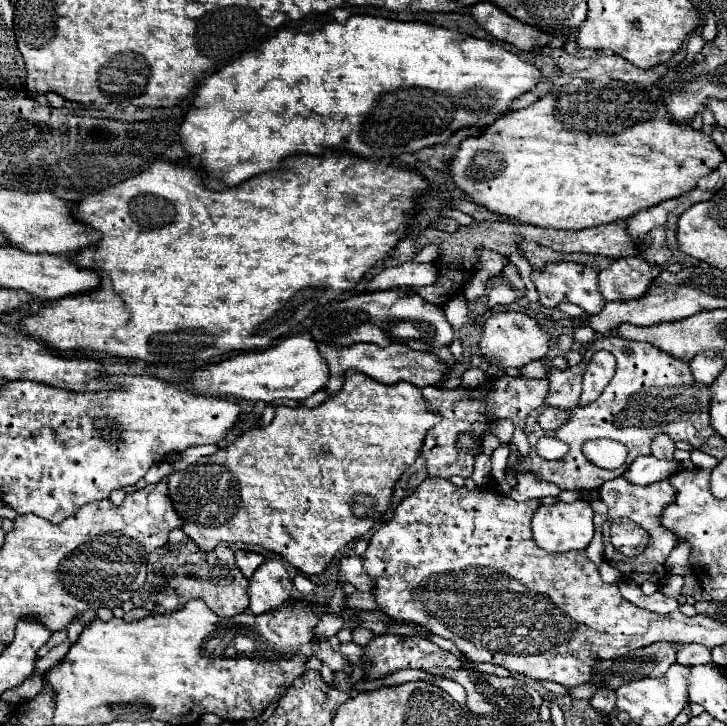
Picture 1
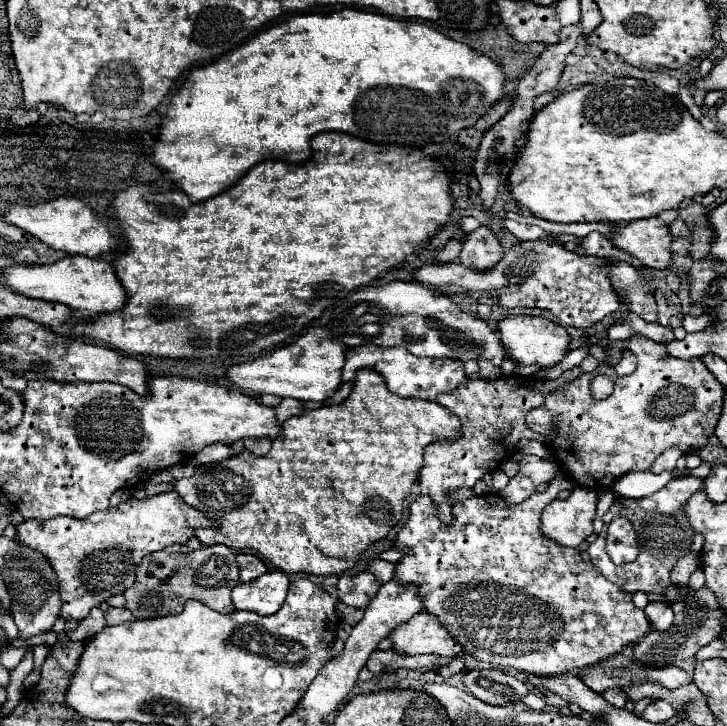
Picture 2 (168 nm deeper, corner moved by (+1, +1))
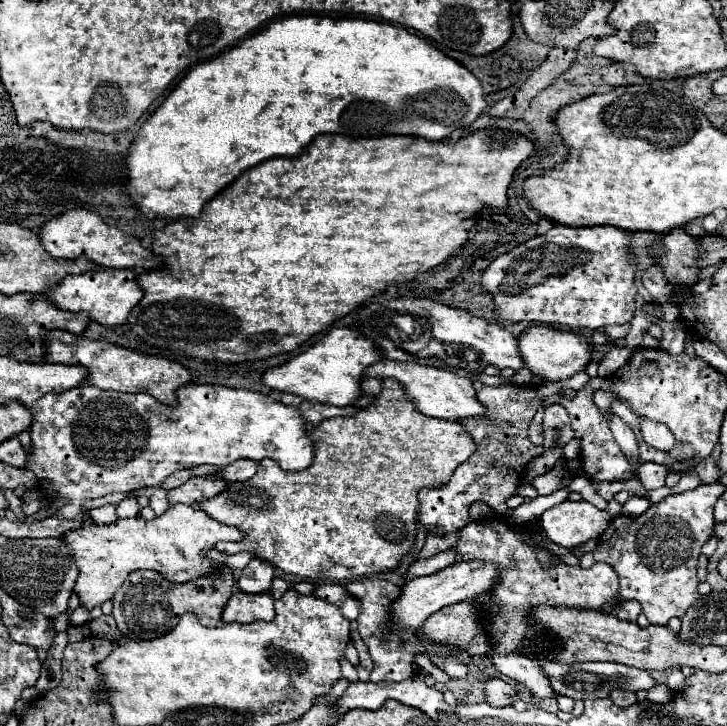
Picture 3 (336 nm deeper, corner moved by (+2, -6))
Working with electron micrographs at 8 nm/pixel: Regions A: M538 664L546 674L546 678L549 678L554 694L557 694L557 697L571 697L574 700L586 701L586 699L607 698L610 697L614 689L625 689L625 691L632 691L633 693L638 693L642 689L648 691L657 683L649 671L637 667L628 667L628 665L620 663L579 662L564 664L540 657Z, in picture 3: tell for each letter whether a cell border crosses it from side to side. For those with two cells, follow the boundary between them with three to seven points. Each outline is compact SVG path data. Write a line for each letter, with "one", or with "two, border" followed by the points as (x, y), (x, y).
A: one

